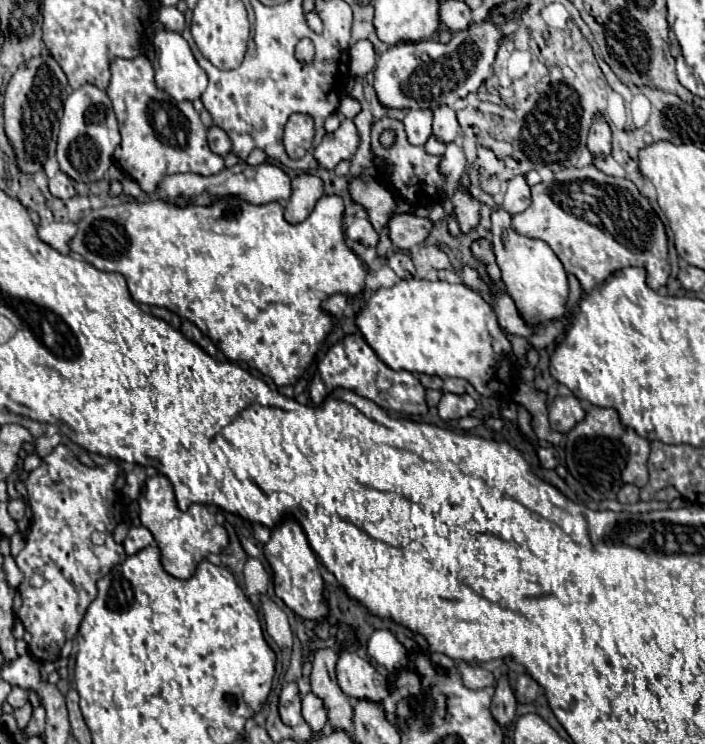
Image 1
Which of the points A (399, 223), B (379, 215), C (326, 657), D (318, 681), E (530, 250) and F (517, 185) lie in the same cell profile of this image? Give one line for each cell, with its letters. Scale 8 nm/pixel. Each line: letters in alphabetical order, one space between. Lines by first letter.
A
B
C D
E
F

